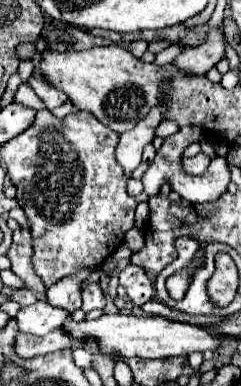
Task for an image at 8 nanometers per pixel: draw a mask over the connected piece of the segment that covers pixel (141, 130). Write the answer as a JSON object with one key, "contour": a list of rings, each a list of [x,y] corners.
{"contour":[[[154,107],[146,115],[146,119],[142,119],[132,131],[126,131],[124,135],[120,135],[120,143],[116,147],[116,159],[122,165],[128,179],[132,177],[132,171],[140,165],[142,149],[146,143],[152,141],[154,129],[162,121],[162,113],[164,113],[164,107]]]}

